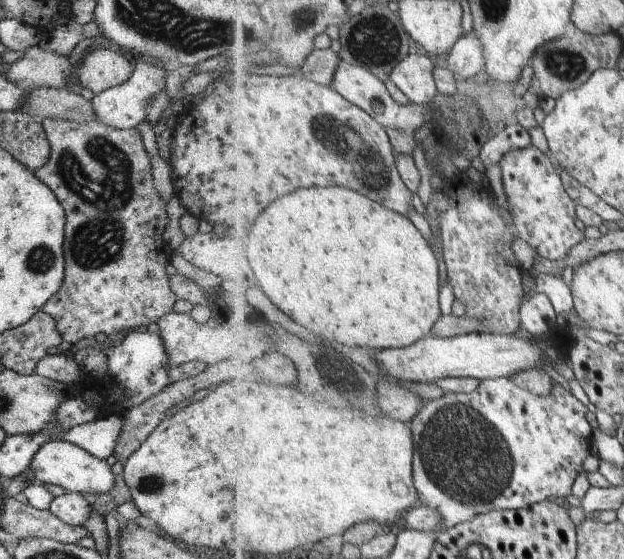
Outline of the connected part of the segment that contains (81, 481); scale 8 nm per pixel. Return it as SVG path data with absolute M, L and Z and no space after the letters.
M63 440L44 442L33 453L28 468L36 483L56 484L67 493L72 492L82 496L101 494L109 491L113 486L111 469L105 465L105 461L93 458L88 452Z

